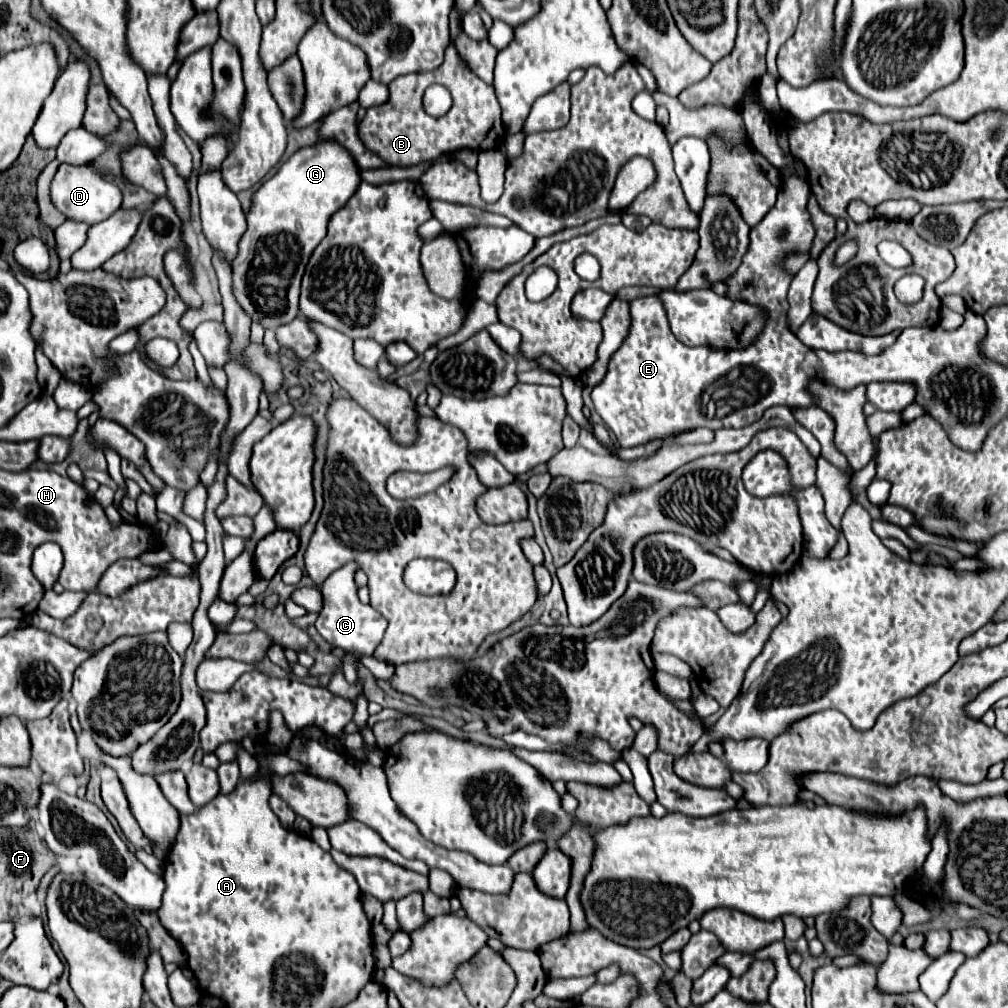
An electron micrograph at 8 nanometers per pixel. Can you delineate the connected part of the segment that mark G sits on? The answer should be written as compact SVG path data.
M325 139L311 147L299 149L289 157L279 171L267 179L261 189L253 195L251 211L247 213L247 231L239 241L239 253L233 261L233 289L241 307L249 313L251 319L259 321L265 329L277 329L279 325L291 323L299 313L299 285L305 271L305 265L313 249L321 243L329 217L341 209L351 195L359 189L361 175L355 159L349 151L335 139Z

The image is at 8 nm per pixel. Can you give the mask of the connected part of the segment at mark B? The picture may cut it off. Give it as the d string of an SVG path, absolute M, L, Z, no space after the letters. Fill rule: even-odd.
M453 45L447 47L441 67L429 73L411 73L397 77L389 85L389 91L389 101L385 105L367 109L365 119L359 123L359 137L365 147L377 153L389 165L411 167L419 163L433 163L443 153L455 153L461 149L487 151L497 149L503 141L505 127L493 87L477 79L465 67ZM433 83L443 85L453 97L453 107L443 117L431 117L423 109L423 93Z

